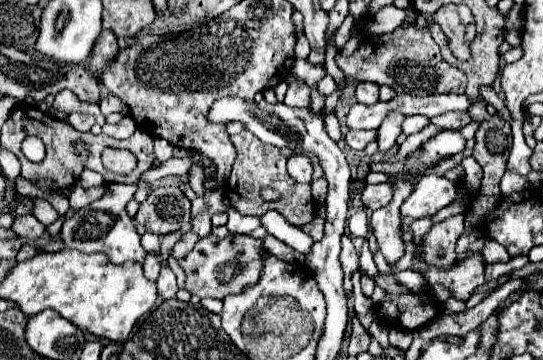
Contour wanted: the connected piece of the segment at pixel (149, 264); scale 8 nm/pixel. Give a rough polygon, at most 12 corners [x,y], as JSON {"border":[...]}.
{"border":[[147,253],[143,261],[145,277],[155,281],[159,275],[159,259]]}

